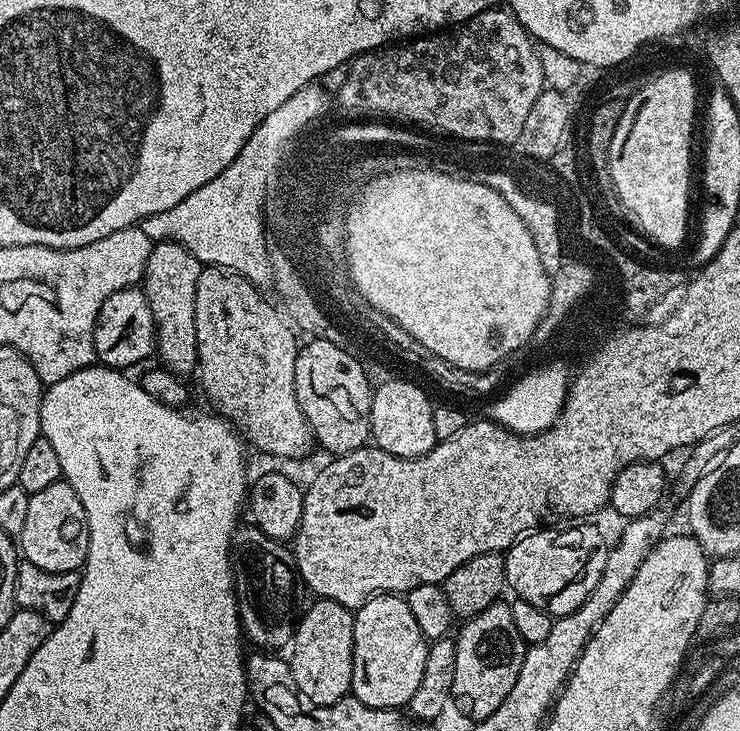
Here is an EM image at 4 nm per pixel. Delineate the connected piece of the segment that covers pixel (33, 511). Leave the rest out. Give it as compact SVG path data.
M67 482L31 493L26 526L20 531L18 548L27 563L42 566L42 570L75 572L83 569L84 559L88 557L88 516L82 510L78 494Z

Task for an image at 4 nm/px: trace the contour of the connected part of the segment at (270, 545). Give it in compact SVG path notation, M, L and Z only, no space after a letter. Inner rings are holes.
M255 526L237 527L232 536L232 574L236 577L236 605L240 615L240 627L243 635L256 643L260 650L280 650L283 646L291 645L292 634L296 631L298 608L296 612L296 584L298 588L298 573L296 558L291 547L281 541L262 534Z

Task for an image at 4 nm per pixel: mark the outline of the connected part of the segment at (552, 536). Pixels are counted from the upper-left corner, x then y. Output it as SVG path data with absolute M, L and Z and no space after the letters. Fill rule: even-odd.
M592 522L573 524L576 524L573 528L533 530L503 553L507 587L513 588L519 599L538 606L538 610L546 610L553 618L578 610L590 598L594 586L598 586L598 578L602 578L608 557L609 541L604 541L603 534Z

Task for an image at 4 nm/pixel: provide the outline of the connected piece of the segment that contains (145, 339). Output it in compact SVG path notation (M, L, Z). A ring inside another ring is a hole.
M129 286L110 294L106 302L102 302L102 310L98 310L98 318L94 326L94 350L97 361L103 367L117 370L132 370L148 355L153 355L156 346L156 323L150 310L150 302L139 287Z

